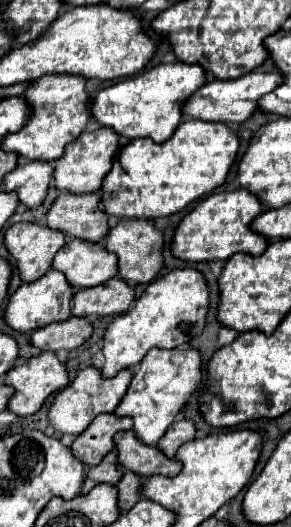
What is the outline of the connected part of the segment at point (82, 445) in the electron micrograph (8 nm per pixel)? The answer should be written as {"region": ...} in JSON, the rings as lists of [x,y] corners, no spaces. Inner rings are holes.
{"region":[[[115,414],[97,416],[85,432],[81,432],[69,446],[77,460],[83,460],[87,468],[97,466],[107,452],[113,450],[113,436],[133,426],[131,418],[117,418]]]}

